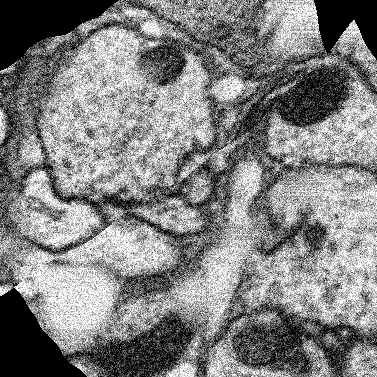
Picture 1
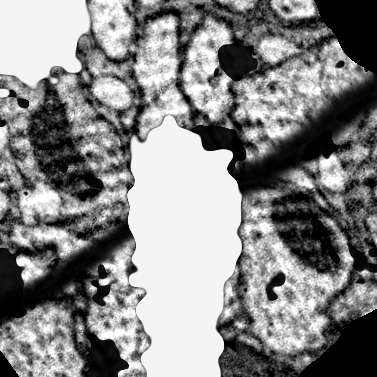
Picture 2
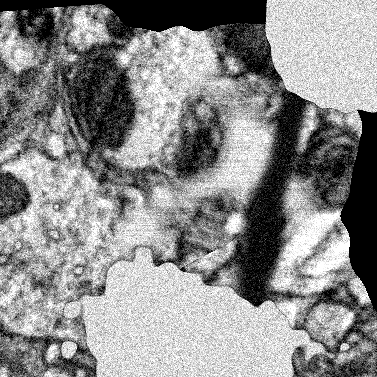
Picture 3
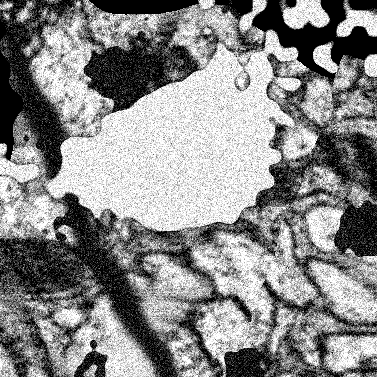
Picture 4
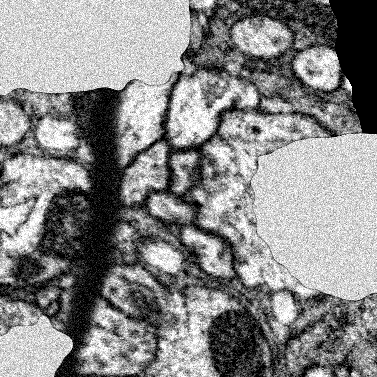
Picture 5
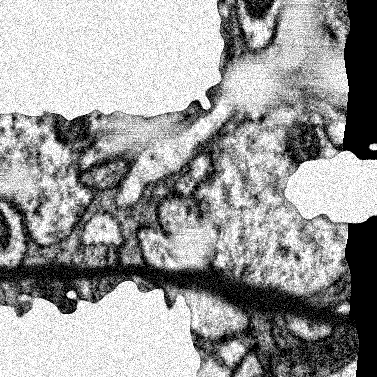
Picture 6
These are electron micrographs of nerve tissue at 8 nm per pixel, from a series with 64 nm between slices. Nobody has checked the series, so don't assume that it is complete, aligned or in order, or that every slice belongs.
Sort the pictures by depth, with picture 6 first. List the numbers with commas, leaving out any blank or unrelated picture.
6, 2, 1, 5, 4, 3

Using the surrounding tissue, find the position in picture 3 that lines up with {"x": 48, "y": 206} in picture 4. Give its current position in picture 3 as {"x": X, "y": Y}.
{"x": 163, "y": 101}

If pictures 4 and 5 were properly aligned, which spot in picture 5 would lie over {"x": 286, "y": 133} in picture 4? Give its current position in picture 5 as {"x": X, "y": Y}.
{"x": 47, "y": 150}

